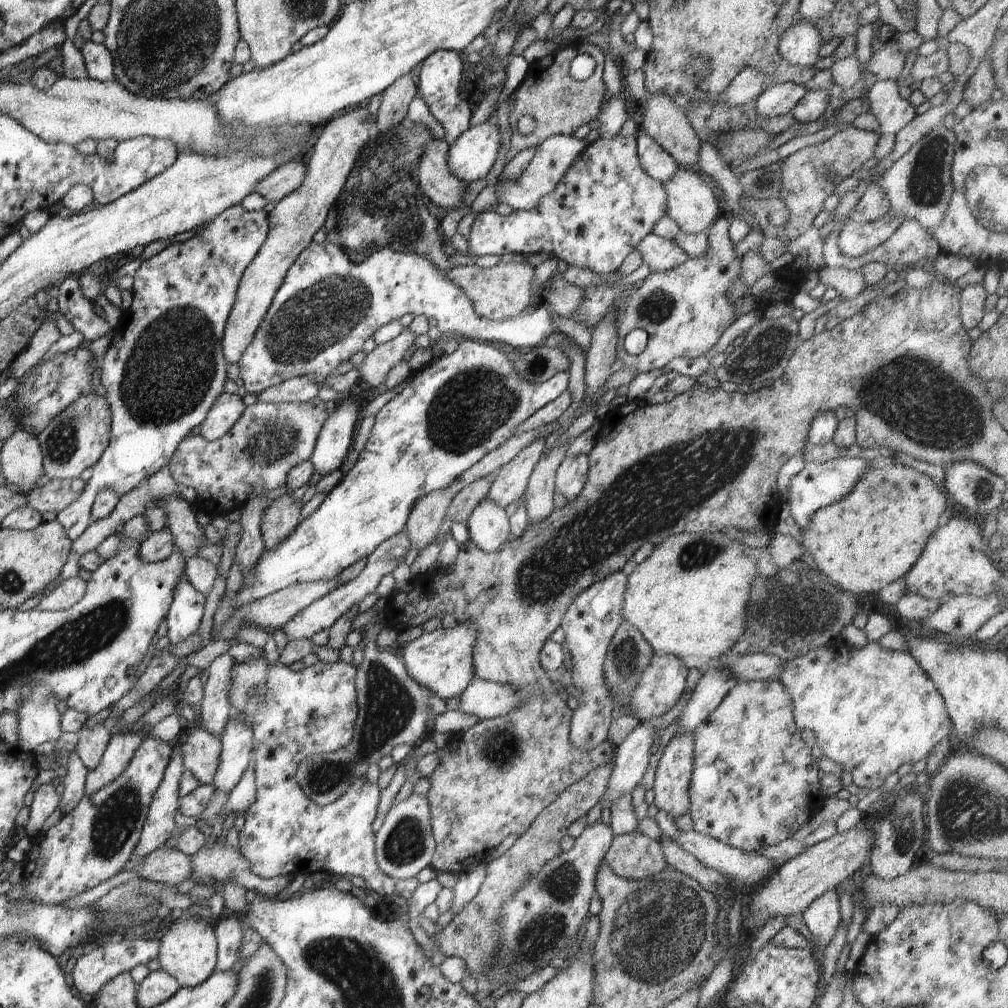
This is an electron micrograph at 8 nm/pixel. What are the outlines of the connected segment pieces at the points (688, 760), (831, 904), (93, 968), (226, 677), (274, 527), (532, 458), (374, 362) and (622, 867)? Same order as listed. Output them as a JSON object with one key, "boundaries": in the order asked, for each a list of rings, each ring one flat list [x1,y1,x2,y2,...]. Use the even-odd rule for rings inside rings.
{"boundaries":[[[675,734,664,748,654,780,654,804,674,818,690,812,689,789,694,763,694,738]],[[828,890,822,894,809,908,803,911,802,917,812,937,818,939,815,954,820,956,834,938,836,928,841,923,839,895,837,890]],[[122,936,115,937,97,945,92,952,80,955,69,968,69,980,74,984,74,988,84,994,93,996,99,993,108,981,116,978,124,972,129,972,140,964,147,965,148,962,156,960,160,952,160,938,144,940,143,937]],[[230,654,218,656,205,672,203,698,197,707,197,724,212,736,220,738,230,720,230,686,232,686,232,666,235,661]],[[290,493,276,498,261,519,261,536,266,550,276,548,286,542,286,538,295,532,302,519,301,504,294,502]],[[536,438,534,444,524,448,514,460,496,472,496,480,492,482,486,496,488,500,506,508,525,494,530,476,545,451,545,438]],[[407,327,394,340,378,345,370,354,366,354,366,358,355,367,360,374,359,383,378,389,380,384,384,384,390,370,408,357,408,350,413,348,415,339,416,336]],[[638,830,615,836,604,856,604,863,616,876,630,881,651,878,670,868,665,862,660,843]]]}

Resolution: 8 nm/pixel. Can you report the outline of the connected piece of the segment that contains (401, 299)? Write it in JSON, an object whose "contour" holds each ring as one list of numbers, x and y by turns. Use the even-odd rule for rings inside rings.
{"contour":[[326,240,322,244,312,242,290,266,282,286,278,288,266,318,260,322,256,336,244,350,238,365,244,388,249,394,258,395,264,390,278,386,286,380,306,377,310,373,324,379,338,375,338,367,350,362,352,356,361,352,364,342,376,334,376,330,400,320,405,314,433,318,442,333,462,334,466,338,480,342,503,342,520,352,544,345,545,339,556,334,554,320,541,305,535,312,522,314,512,319,500,321,484,320,476,314,472,300,460,286,450,282,444,272,424,254,402,252,384,247,374,251,364,260,354,260,344,250,344,246]]}

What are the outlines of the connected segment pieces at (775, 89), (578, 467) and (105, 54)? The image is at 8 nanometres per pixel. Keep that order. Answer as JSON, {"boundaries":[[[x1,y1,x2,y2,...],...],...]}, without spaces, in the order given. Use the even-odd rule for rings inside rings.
{"boundaries":[[[793,82,776,84,768,87,754,102,754,108,758,116,762,118,772,118,787,113,796,107,800,98,804,98,807,90,804,85]],[[588,455,566,456,555,477,555,491,563,495,568,502,578,497,588,478]],[[88,40,81,50,89,79,96,81,114,81,114,58,104,44,95,44]]]}

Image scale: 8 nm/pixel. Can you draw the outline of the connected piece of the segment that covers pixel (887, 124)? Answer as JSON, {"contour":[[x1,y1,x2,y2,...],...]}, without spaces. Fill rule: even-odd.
{"contour":[[872,81,867,100,870,112,880,123,881,135,896,135,916,116,916,110,909,100,899,94,900,84,897,81]]}

